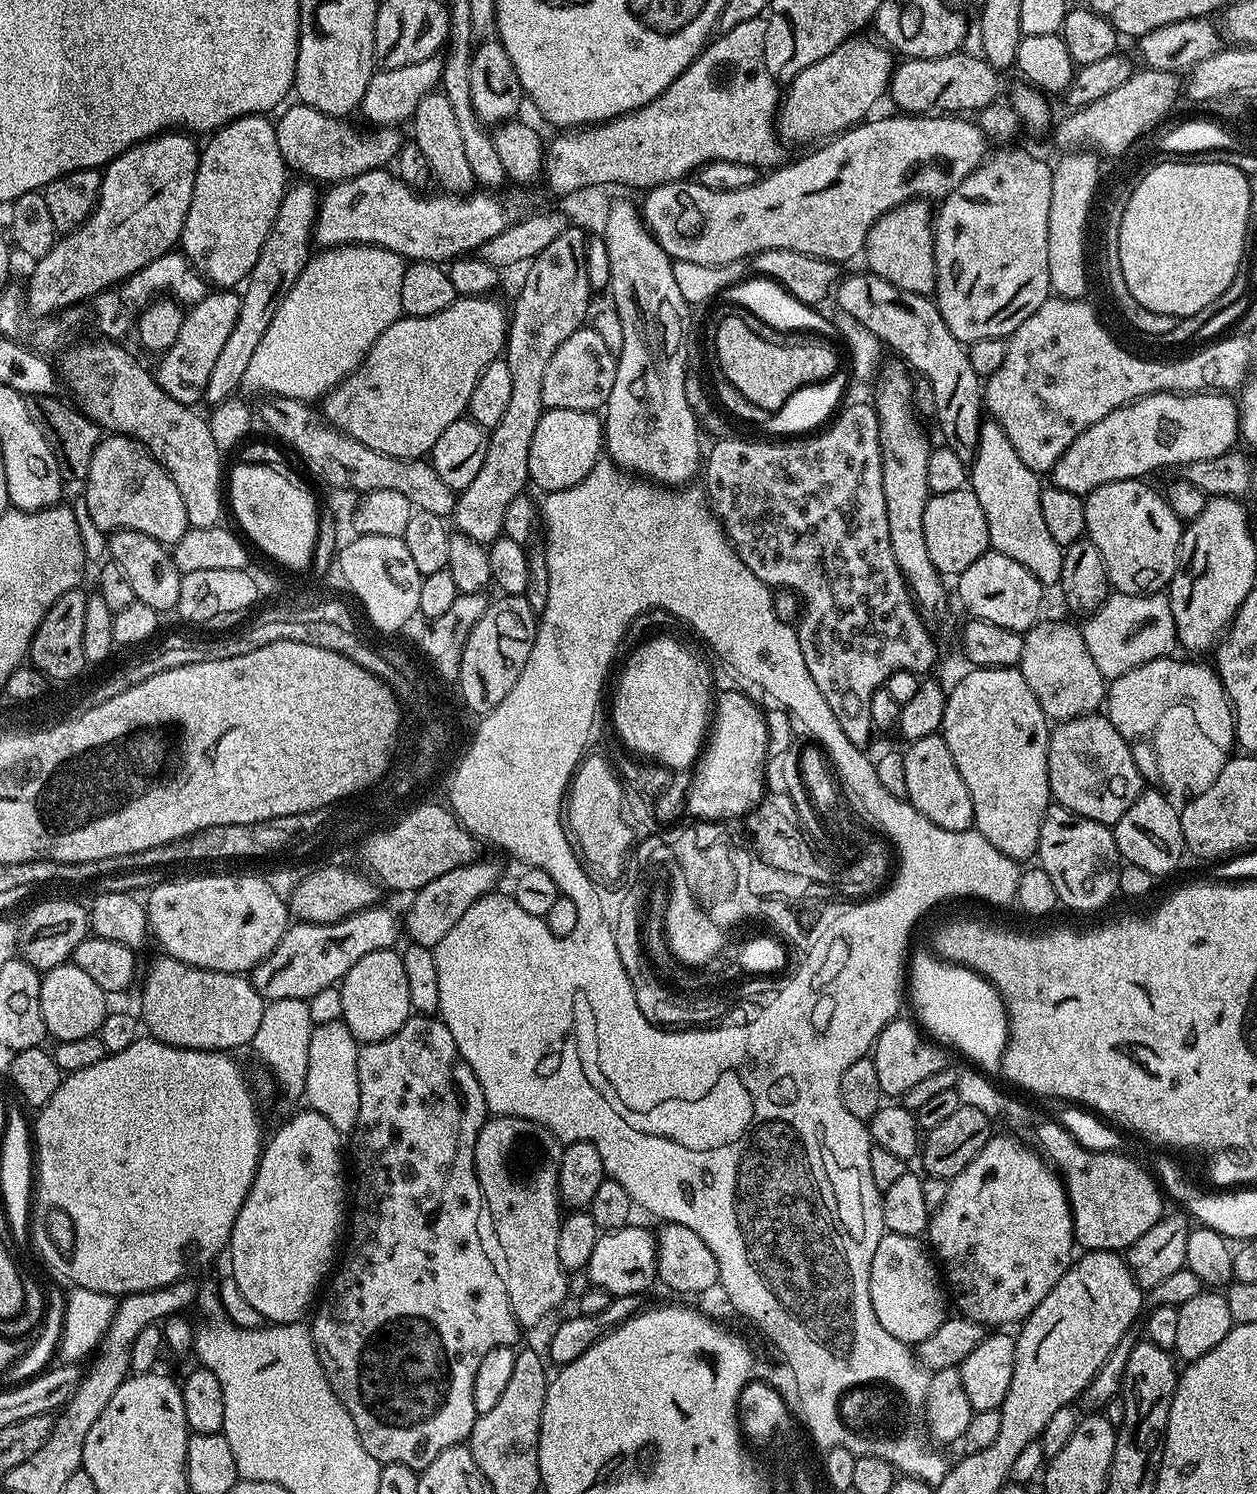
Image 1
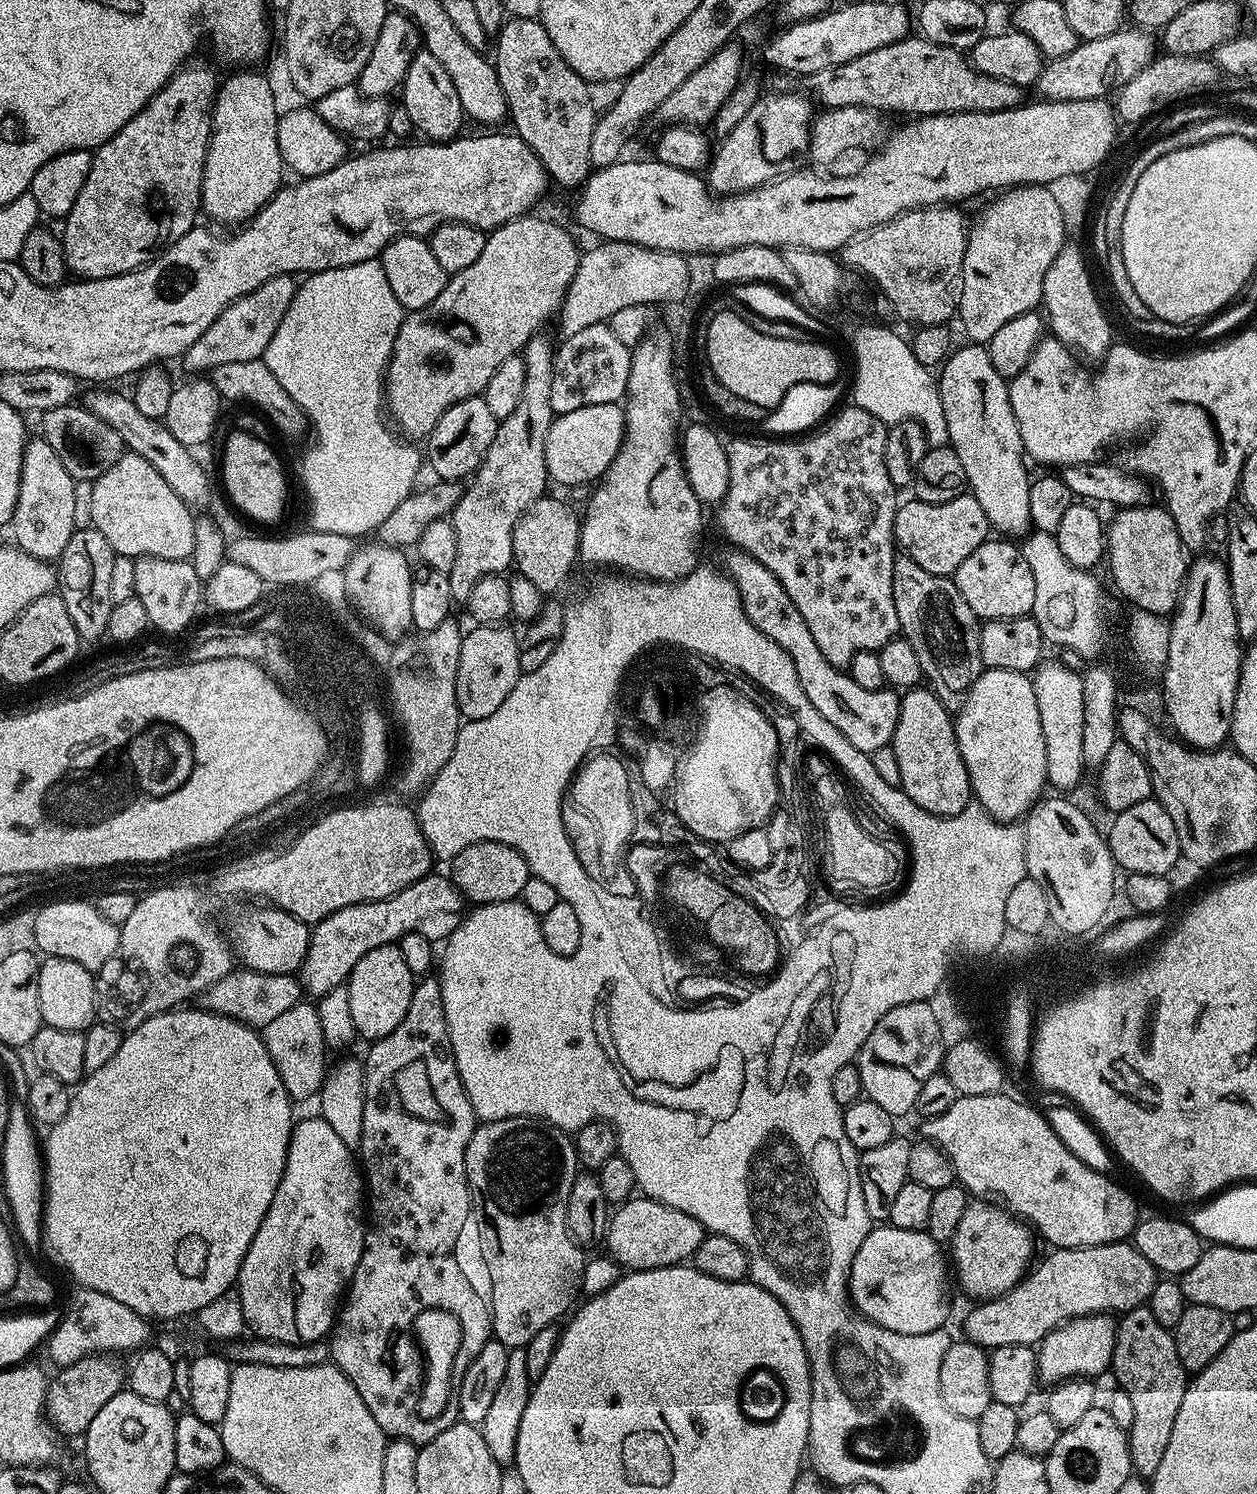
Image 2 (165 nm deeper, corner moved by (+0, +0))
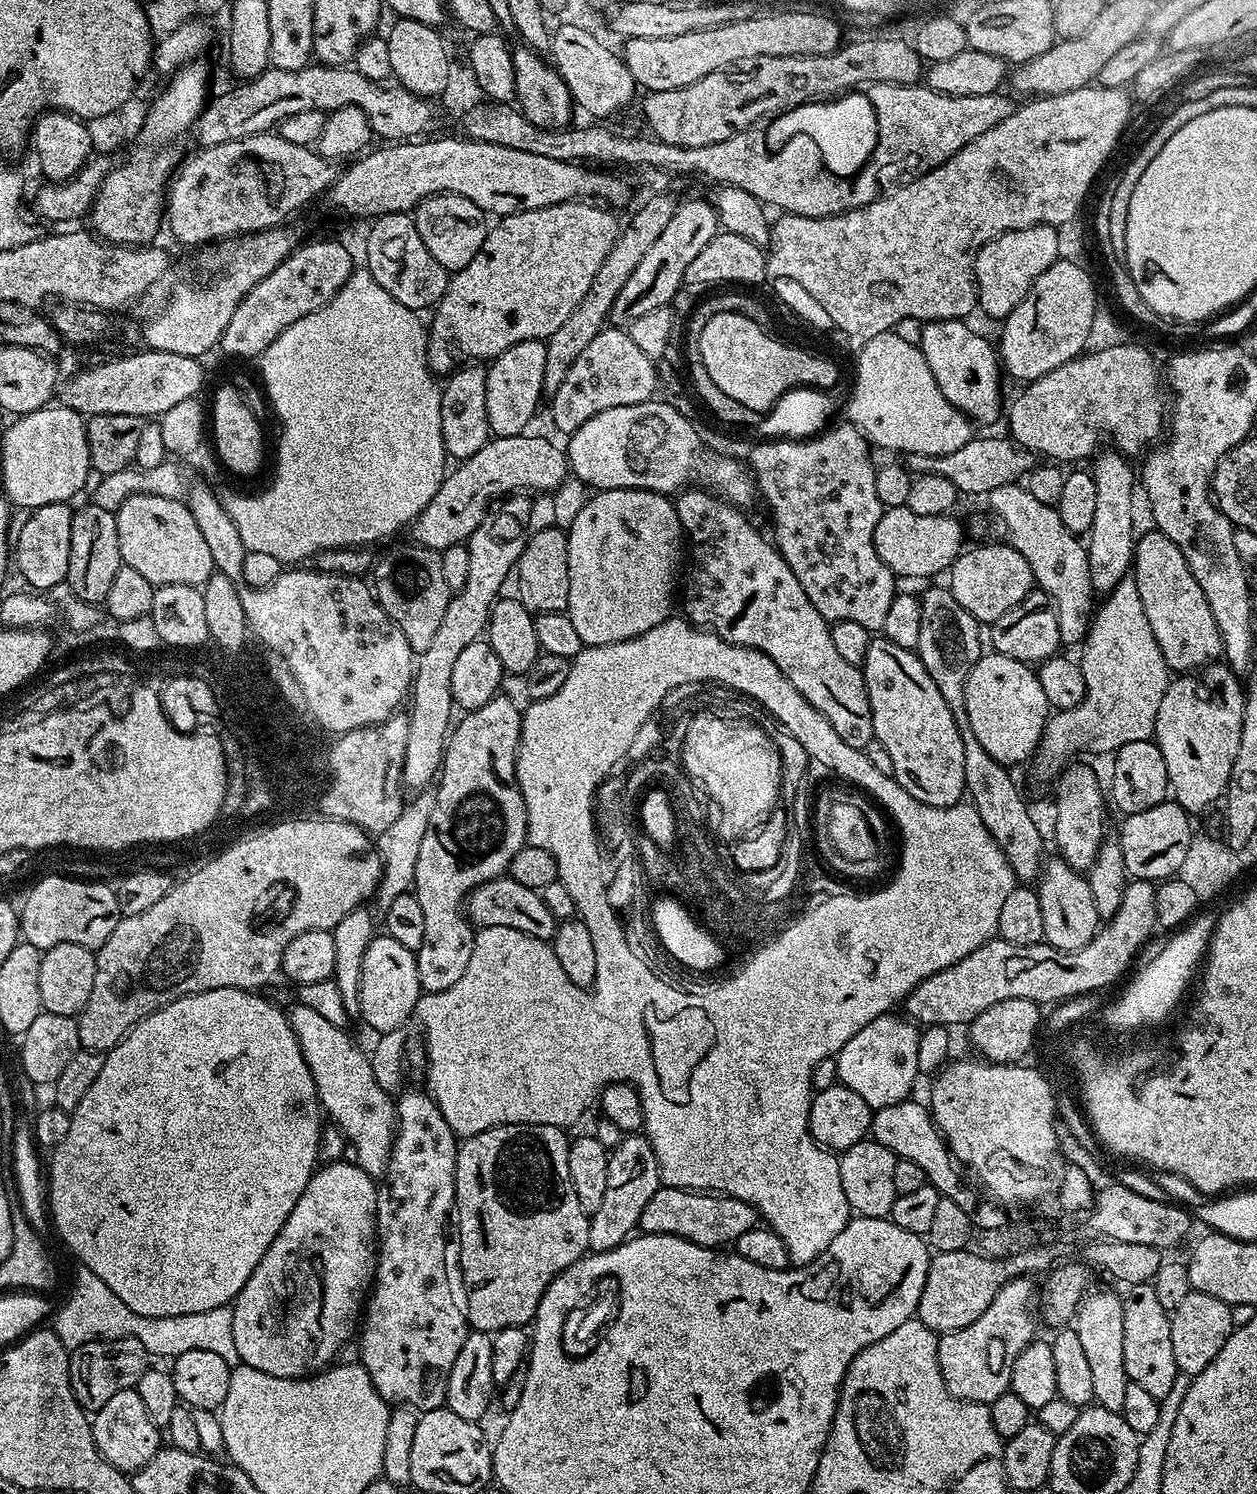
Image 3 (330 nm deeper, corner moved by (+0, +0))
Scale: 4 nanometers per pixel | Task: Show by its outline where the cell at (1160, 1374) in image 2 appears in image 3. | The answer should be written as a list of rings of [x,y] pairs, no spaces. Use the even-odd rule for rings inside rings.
[[[1151,1283],[1130,1285],[1122,1296],[1122,1362],[1126,1362],[1126,1374],[1131,1383],[1150,1390],[1157,1398],[1170,1394],[1174,1386],[1174,1378],[1178,1375],[1174,1362],[1174,1345],[1170,1342],[1171,1315],[1158,1302],[1158,1294],[1154,1294]]]

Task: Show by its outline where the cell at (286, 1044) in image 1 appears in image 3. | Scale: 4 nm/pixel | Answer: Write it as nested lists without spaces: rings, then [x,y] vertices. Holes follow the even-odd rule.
[[[297,1002],[292,1006],[292,1009],[287,1009],[286,1015],[298,1038],[302,1058],[306,1058],[306,1066],[310,1066],[321,1109],[325,1113],[336,1112],[332,1120],[340,1127],[341,1134],[352,1143],[356,1151],[355,1163],[373,1178],[383,1177],[396,1137],[396,1106],[393,1097],[382,1090],[382,1086],[378,1086],[371,1059],[347,1036],[343,1027],[332,1025],[310,1006]]]

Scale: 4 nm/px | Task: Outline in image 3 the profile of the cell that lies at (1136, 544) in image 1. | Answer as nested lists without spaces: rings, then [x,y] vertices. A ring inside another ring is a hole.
[[[1158,530],[1147,532],[1145,536],[1136,541],[1136,554],[1132,558],[1131,575],[1134,577],[1138,595],[1142,600],[1143,609],[1146,612],[1147,621],[1161,648],[1162,658],[1173,673],[1188,672],[1191,668],[1197,670],[1219,661],[1224,654],[1222,638],[1218,634],[1218,622],[1214,622],[1214,614],[1210,614],[1210,602],[1202,594],[1202,586],[1194,582],[1194,574],[1190,574],[1190,566],[1170,538]]]

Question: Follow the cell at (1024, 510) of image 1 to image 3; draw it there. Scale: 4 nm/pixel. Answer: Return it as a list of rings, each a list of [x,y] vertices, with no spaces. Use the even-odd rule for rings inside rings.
[[[930,320],[924,324],[922,338],[919,345],[920,353],[926,358],[930,366],[930,374],[934,374],[934,382],[938,382],[938,390],[969,420],[980,424],[992,424],[1001,419],[1002,404],[1000,408],[1000,376],[1002,365],[997,349],[984,336],[979,336],[970,323],[964,320]]]

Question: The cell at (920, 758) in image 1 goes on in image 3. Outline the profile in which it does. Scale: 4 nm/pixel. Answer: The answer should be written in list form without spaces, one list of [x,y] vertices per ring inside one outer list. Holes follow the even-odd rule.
[[[874,638],[862,665],[872,707],[875,739],[890,754],[891,775],[908,793],[932,808],[961,803],[964,787],[964,747],[946,698],[922,666],[919,655],[883,638]]]

